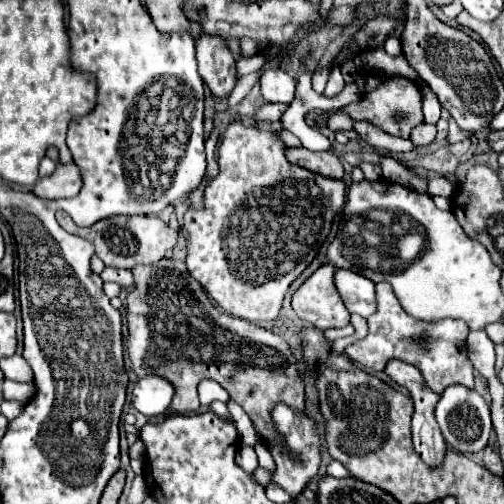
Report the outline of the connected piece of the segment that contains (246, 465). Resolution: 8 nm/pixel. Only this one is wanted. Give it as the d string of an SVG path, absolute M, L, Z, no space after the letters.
M241 445L241 447L237 449L235 461L237 461L237 465L239 465L243 471L247 471L247 473L253 473L253 471L257 469L257 455L255 455L255 451L253 451L251 447L247 447L247 445Z

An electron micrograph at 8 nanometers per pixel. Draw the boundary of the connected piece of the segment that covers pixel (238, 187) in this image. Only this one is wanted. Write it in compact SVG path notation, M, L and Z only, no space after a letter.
M233 121L227 125L225 133L221 135L221 141L219 141L219 151L217 151L217 161L219 161L219 175L209 183L209 187L205 189L205 209L201 211L187 211L185 213L185 221L183 221L183 229L187 231L187 257L185 257L185 263L187 263L187 269L189 273L203 285L203 289L229 313L229 315L235 315L235 317L241 317L241 319L247 319L247 321L273 321L277 315L279 315L279 309L281 309L281 303L283 303L283 295L285 291L289 289L291 281L295 277L299 277L305 267L313 261L313 257L317 255L319 247L323 245L323 241L327 239L329 231L331 231L331 223L333 223L333 217L341 211L341 207L345 205L345 185L343 181L333 181L333 179L327 179L327 177L321 177L321 175L315 175L307 169L301 169L297 165L291 165L285 157L285 151L283 151L283 141L277 133L273 131L259 131L257 127L245 127L241 125L239 121Z

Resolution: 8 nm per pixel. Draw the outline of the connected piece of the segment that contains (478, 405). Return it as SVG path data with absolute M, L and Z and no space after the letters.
M449 385L443 391L443 395L437 403L437 409L435 409L435 417L437 417L437 423L441 425L441 433L447 441L447 445L459 453L481 451L487 445L489 433L493 429L491 411L489 411L487 401L475 389L469 389L465 385Z

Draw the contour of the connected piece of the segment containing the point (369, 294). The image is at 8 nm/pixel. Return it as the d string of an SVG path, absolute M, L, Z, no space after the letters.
M337 269L335 285L337 285L337 291L339 291L345 307L349 309L349 313L357 313L365 319L371 317L371 313L375 313L377 301L375 301L375 283L373 281L369 281L367 277L359 275L359 273Z

